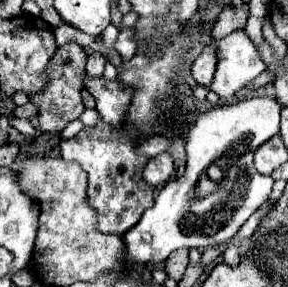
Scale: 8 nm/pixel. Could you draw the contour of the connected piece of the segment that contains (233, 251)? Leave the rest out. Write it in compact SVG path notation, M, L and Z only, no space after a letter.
M232 244L232 246L228 246L228 250L224 252L224 256L222 256L222 260L224 260L224 264L226 266L238 266L240 264L240 248L238 248L238 244Z

